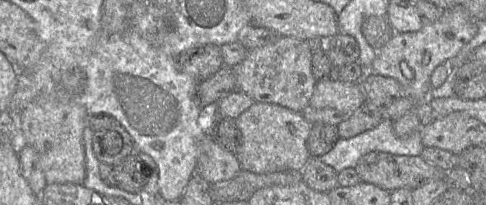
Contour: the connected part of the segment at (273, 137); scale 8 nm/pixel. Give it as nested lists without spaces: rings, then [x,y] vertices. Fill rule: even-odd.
[[[255,102],[235,119],[235,123],[240,131],[240,144],[235,155],[242,170],[255,174],[301,172],[311,157],[307,139],[312,124],[301,113],[276,104]]]

